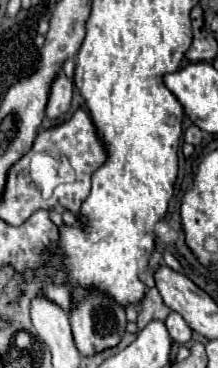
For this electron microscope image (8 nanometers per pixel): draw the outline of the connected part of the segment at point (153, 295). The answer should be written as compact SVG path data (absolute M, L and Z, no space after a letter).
M148 289L142 303L140 303L140 313L138 313L138 329L142 329L148 321L152 319L166 319L170 315L170 309L164 305L158 289Z

